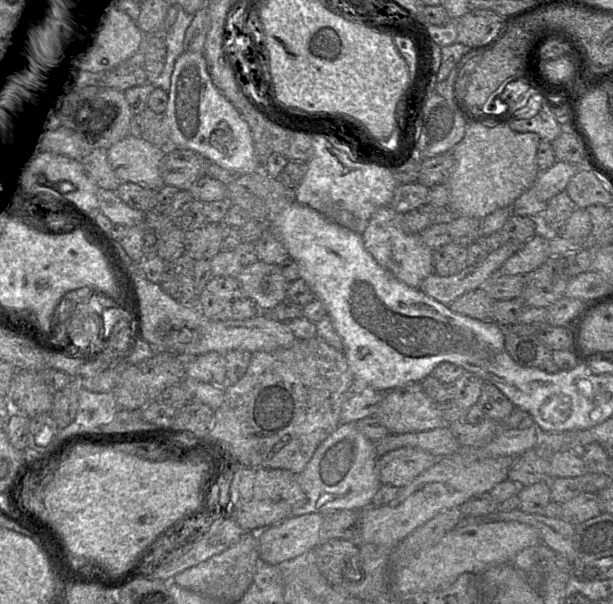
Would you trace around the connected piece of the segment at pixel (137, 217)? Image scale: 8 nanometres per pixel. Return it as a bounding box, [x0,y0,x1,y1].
[99,191,144,227]

